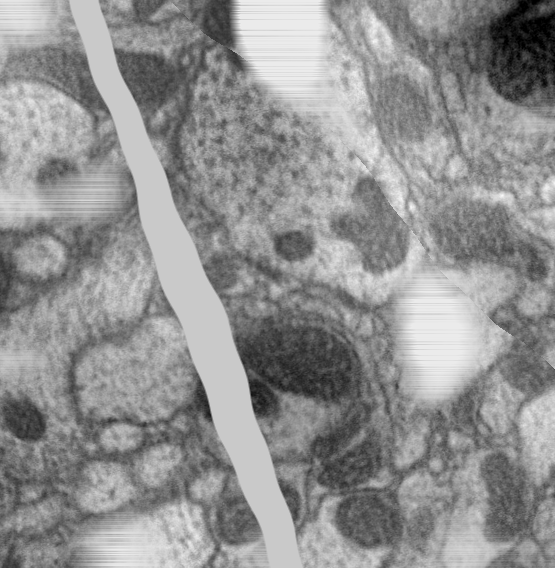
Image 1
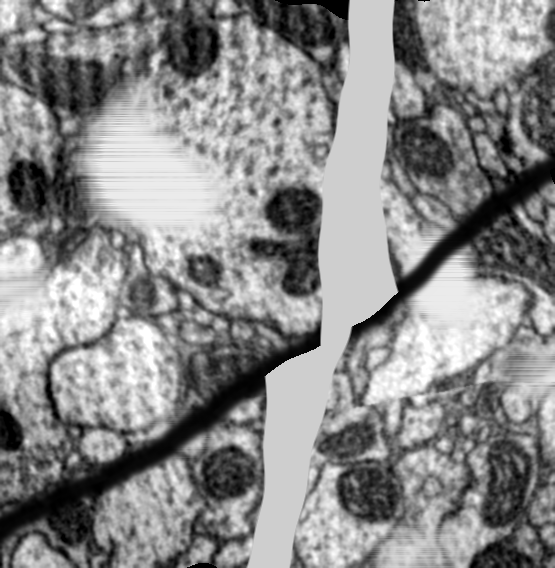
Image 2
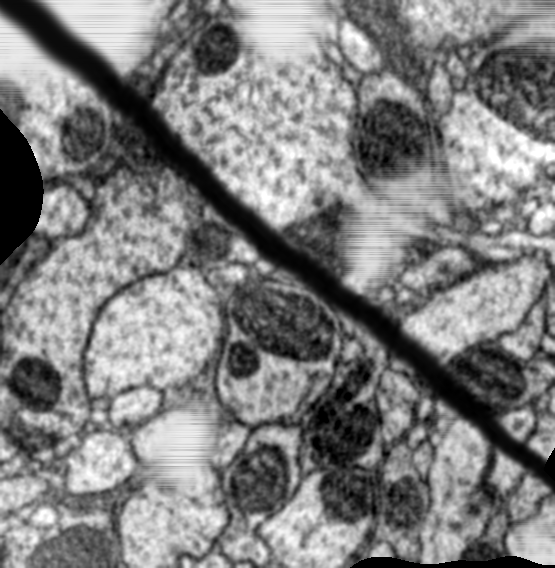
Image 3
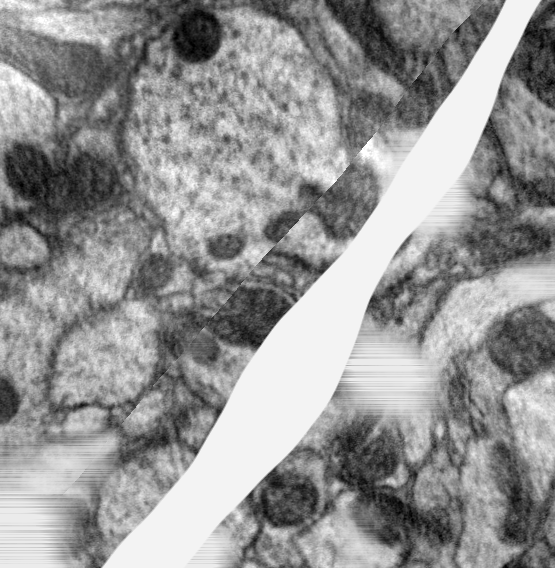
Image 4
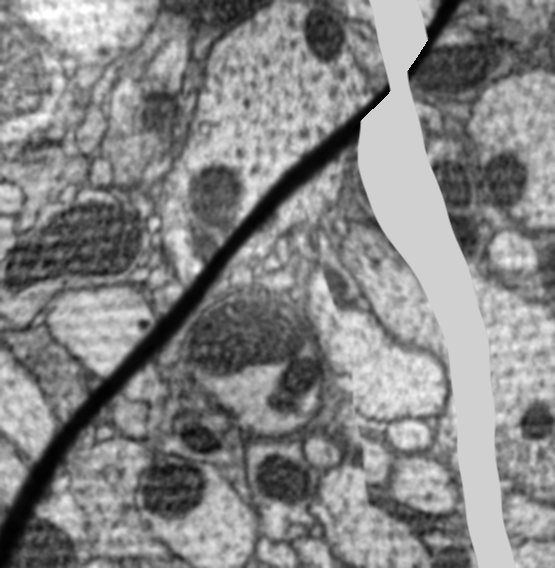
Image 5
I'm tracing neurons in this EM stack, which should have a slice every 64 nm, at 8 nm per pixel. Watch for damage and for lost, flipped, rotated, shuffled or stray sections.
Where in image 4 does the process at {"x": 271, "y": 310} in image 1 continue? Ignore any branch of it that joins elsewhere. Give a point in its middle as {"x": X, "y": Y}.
{"x": 178, "y": 303}

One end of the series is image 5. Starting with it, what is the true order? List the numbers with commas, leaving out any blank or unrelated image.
5, 2, 1, 4, 3

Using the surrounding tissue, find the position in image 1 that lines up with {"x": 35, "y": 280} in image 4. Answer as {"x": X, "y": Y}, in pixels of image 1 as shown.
{"x": 47, "y": 289}

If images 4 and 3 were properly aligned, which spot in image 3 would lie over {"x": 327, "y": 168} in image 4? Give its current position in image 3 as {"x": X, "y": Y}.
{"x": 335, "y": 179}

